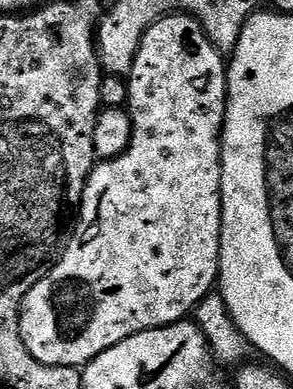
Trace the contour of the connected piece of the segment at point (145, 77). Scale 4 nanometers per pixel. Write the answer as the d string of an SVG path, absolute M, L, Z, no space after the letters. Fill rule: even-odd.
M165 16L145 31L133 69L127 77L127 87L127 111L133 119L133 137L129 141L129 149L113 160L101 160L94 167L83 194L73 241L69 243L61 261L27 294L21 307L23 342L33 357L47 366L81 370L96 356L111 350L111 346L123 342L128 336L168 324L178 324L192 313L203 297L214 291L221 274L221 129L225 127L225 101L229 91L226 57L209 41L203 26L193 16Z

